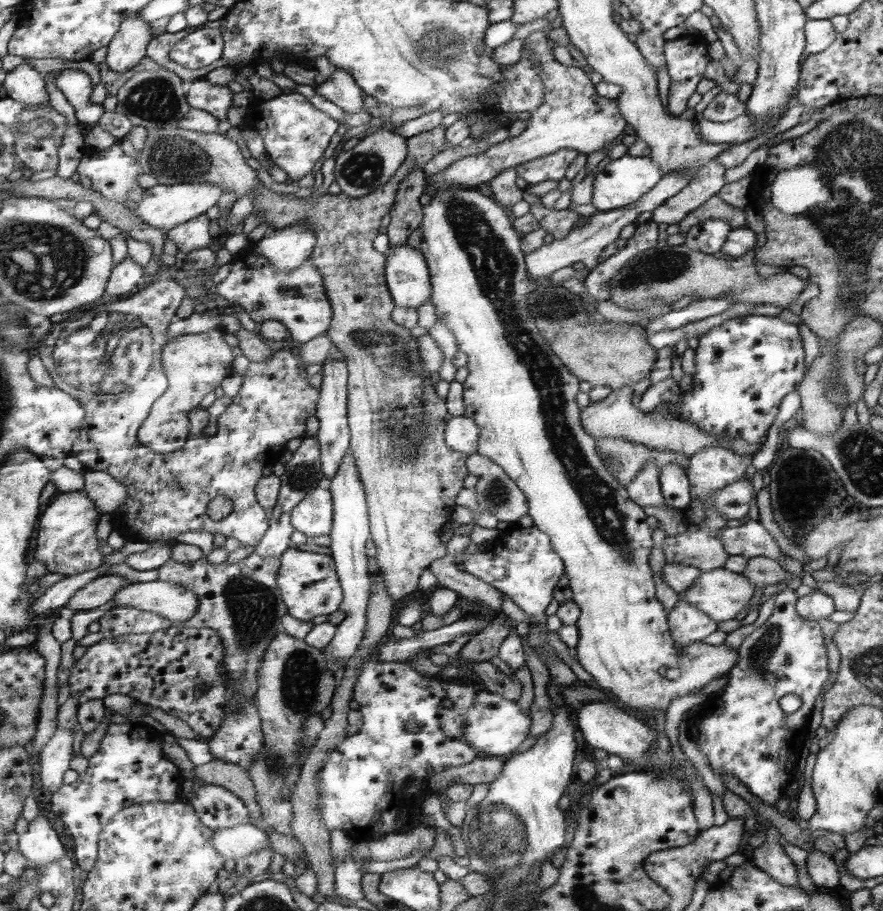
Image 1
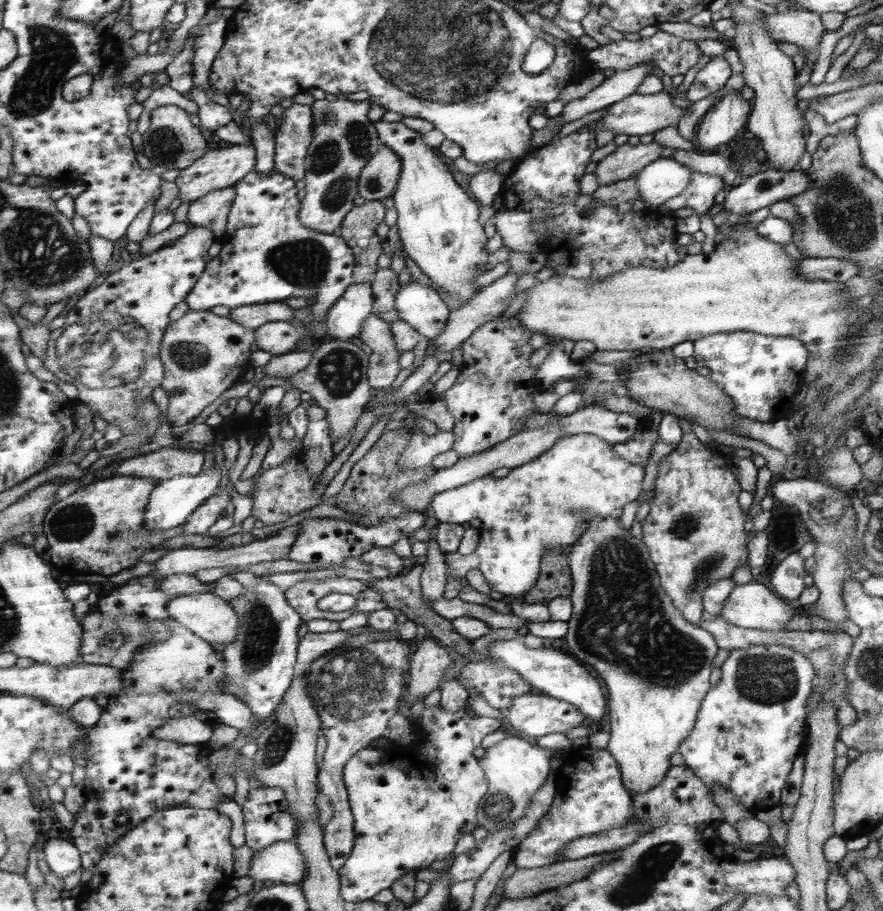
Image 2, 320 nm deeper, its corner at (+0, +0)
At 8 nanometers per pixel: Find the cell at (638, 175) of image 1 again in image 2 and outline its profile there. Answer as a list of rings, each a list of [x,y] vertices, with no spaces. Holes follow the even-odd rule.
[[[660,157],[634,177],[640,200],[658,208],[690,185],[691,169],[671,157]]]

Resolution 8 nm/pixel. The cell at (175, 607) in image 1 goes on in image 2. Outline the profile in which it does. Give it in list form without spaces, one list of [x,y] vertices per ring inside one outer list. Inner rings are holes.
[[[213,592],[210,593],[192,593],[192,595],[171,596],[171,599],[165,604],[165,609],[169,611],[169,616],[174,620],[181,622],[185,627],[189,627],[194,634],[205,639],[215,649],[223,648],[234,641],[240,632],[241,622],[237,611],[228,601],[217,597]]]

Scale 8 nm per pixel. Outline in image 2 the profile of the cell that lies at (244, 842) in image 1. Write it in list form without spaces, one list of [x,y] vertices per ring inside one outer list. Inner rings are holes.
[[[276,842],[253,853],[248,876],[254,880],[300,885],[309,867],[296,842]]]

